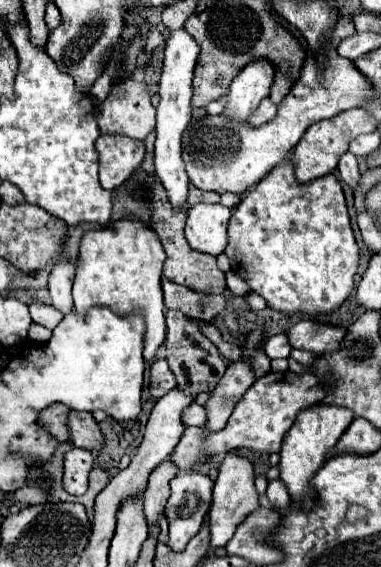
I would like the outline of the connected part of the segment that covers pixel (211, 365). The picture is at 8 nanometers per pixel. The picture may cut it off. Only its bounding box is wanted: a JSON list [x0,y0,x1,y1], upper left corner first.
[166,309,226,395]

